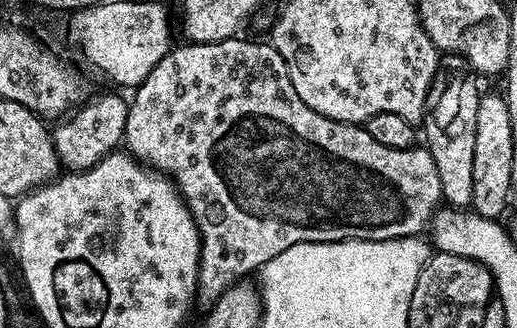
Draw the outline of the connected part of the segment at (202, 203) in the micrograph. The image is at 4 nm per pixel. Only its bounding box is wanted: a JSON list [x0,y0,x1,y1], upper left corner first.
[123,36,443,308]

